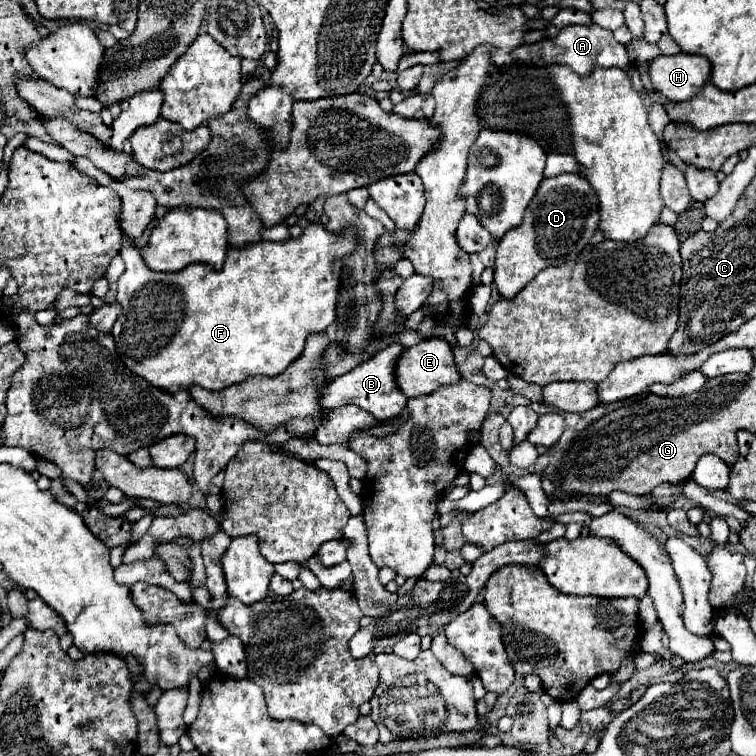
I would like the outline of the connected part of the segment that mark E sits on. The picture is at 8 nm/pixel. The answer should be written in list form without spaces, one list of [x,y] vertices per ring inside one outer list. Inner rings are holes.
[[[428,338],[428,340],[418,342],[416,346],[404,348],[404,356],[400,356],[400,360],[396,362],[396,382],[398,382],[400,392],[404,392],[406,398],[430,394],[430,392],[438,390],[440,386],[456,384],[458,380],[460,380],[460,374],[454,364],[452,348],[442,338]]]

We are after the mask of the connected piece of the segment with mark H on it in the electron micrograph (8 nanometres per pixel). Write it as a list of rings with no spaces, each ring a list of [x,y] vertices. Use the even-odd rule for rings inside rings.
[[[676,54],[676,56],[656,56],[650,62],[650,78],[656,92],[672,102],[682,102],[692,98],[708,82],[710,62],[704,56]]]

